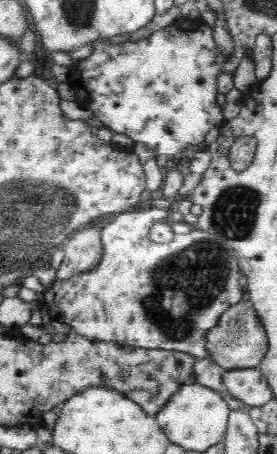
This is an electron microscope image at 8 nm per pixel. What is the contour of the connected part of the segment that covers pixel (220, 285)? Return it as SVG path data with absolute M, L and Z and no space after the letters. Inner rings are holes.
M149 205L117 213L113 221L102 228L105 254L89 272L71 279L55 279L45 292L41 305L48 308L50 318L69 324L73 331L92 341L112 342L142 349L176 350L193 357L207 357L204 334L211 328L225 307L243 297L239 286L241 276L234 253L213 235L195 228L188 234L177 234L169 243L155 244L148 236L153 223L167 214Z

